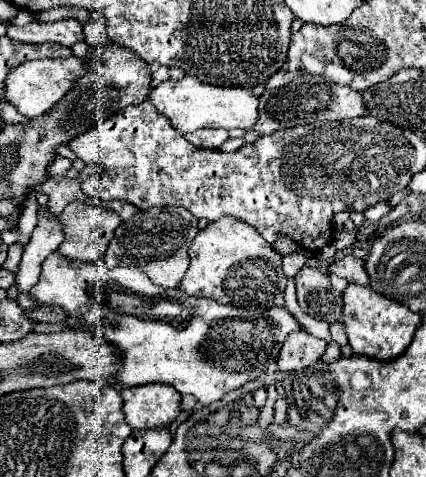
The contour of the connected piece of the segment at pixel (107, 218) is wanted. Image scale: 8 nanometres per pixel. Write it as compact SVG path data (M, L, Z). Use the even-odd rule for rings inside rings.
M72 202L60 214L60 224L64 232L64 242L60 244L58 254L64 258L72 258L76 262L94 262L94 260L104 260L106 246L114 236L114 230L120 226L120 218L112 210L92 206L92 204L88 206L88 204Z

